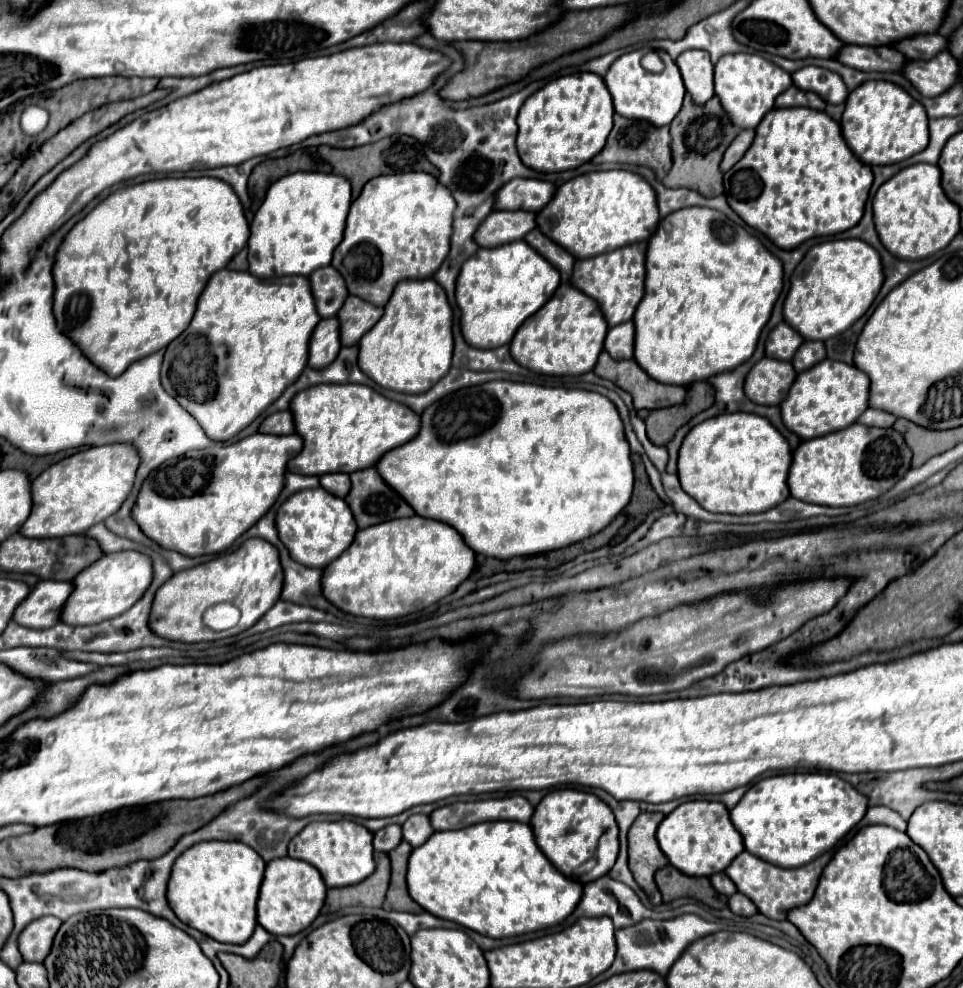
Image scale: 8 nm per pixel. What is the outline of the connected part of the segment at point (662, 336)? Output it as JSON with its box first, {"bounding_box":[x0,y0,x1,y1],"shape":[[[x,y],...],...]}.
{"bounding_box":[634,209,782,385],"shape":[[[678,209],[664,217],[656,233],[648,239],[646,293],[634,313],[634,359],[652,379],[668,385],[692,385],[718,373],[734,371],[752,357],[782,285],[782,261],[744,227],[716,209]]]}

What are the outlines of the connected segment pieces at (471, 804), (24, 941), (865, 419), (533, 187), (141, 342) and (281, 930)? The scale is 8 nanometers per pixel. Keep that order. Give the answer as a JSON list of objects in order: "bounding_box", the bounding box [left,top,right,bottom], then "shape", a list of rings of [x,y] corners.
[{"bounding_box":[430,795,534,831],"shape":[[[512,795],[504,799],[486,801],[466,801],[440,807],[430,813],[430,823],[434,831],[454,831],[464,829],[484,821],[520,821],[528,823],[534,807],[522,795]]]},{"bounding_box":[18,916,62,963],"shape":[[[54,916],[40,917],[32,921],[18,937],[18,949],[24,961],[38,961],[42,963],[52,947],[54,935],[60,929],[62,921]]]},{"bounding_box":[860,409,896,427],"shape":[[[868,409],[864,411],[864,415],[860,415],[860,423],[868,425],[868,427],[892,427],[896,423],[896,415],[888,413],[888,411],[880,411],[880,409]]]},{"bounding_box":[496,179,554,211],"shape":[[[512,179],[496,195],[496,209],[524,209],[542,211],[552,201],[554,185],[540,179]]]},{"bounding_box":[54,177,250,375],"shape":[[[214,177],[154,179],[120,189],[94,207],[64,237],[54,275],[54,315],[58,329],[102,371],[122,375],[136,359],[152,355],[188,329],[210,275],[226,267],[250,237],[242,203],[234,189]]]},{"bounding_box":[258,857,326,935],"shape":[[[292,857],[272,859],[270,863],[266,863],[264,883],[260,887],[258,923],[272,935],[296,935],[316,919],[324,897],[326,885],[316,867]]]}]

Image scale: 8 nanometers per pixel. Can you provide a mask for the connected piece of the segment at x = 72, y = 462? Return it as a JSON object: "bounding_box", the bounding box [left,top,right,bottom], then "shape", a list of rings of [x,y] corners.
{"bounding_box":[20,443,140,539],"shape":[[[132,443],[90,447],[58,461],[32,481],[32,515],[20,533],[32,539],[42,539],[88,531],[92,525],[108,519],[122,507],[134,487],[138,465],[140,455]]]}

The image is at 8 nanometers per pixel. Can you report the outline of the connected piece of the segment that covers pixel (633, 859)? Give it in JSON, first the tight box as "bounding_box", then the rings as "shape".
{"bounding_box":[628,813,668,897],"shape":[[[642,813],[628,831],[628,867],[636,883],[650,897],[656,895],[656,869],[668,863],[664,853],[658,849],[656,841],[656,829],[662,819],[662,813]]]}

